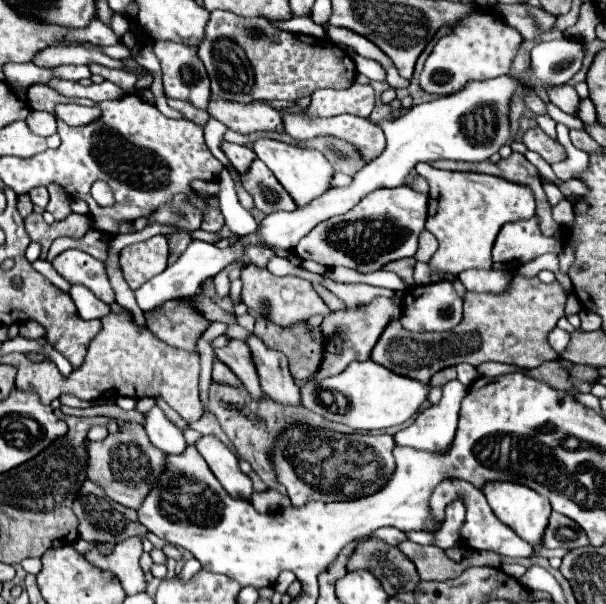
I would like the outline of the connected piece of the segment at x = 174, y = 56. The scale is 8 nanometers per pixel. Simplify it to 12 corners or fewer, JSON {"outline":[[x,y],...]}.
{"outline":[[155,40],[167,96],[205,110],[210,79],[197,48]]}

